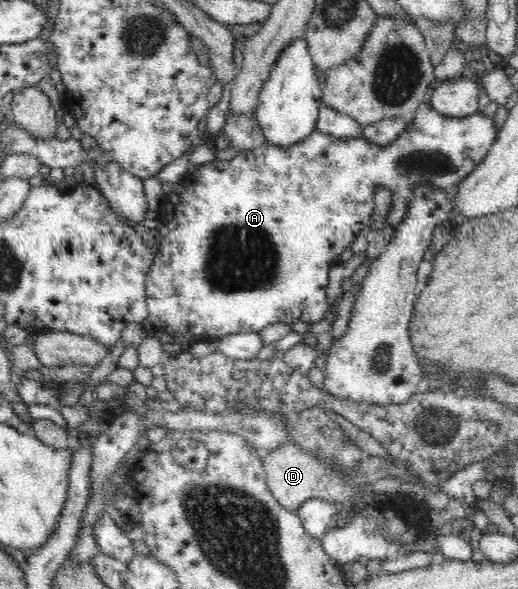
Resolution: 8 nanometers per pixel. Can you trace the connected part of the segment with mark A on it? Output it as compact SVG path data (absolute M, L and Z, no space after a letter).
M429 101L422 104L409 120L412 123L408 125L405 133L389 147L376 146L362 136L348 139L336 138L315 130L306 139L302 139L300 143L294 143L292 147L278 147L267 143L261 147L238 153L230 160L214 159L211 162L206 162L198 166L198 169L192 173L185 173L179 182L174 183L173 190L161 200L158 217L162 226L153 230L158 237L158 249L153 252L153 262L149 267L145 283L145 297L147 297L145 303L147 303L149 317L143 324L148 333L160 341L164 352L176 355L186 350L193 341L207 337L219 339L235 333L259 333L264 327L272 325L272 323L291 324L292 322L306 321L306 323L313 324L325 319L324 314L328 309L328 302L326 302L328 271L341 261L340 254L354 243L356 233L362 227L367 226L370 229L371 215L376 210L376 203L374 202L376 186L386 186L392 195L394 193L408 195L408 191L420 184L430 184L434 188L449 191L456 187L457 183L464 179L464 176L467 176L480 163L481 159L484 159L497 139L498 132L492 116L477 113L462 118L448 117L432 110Z

